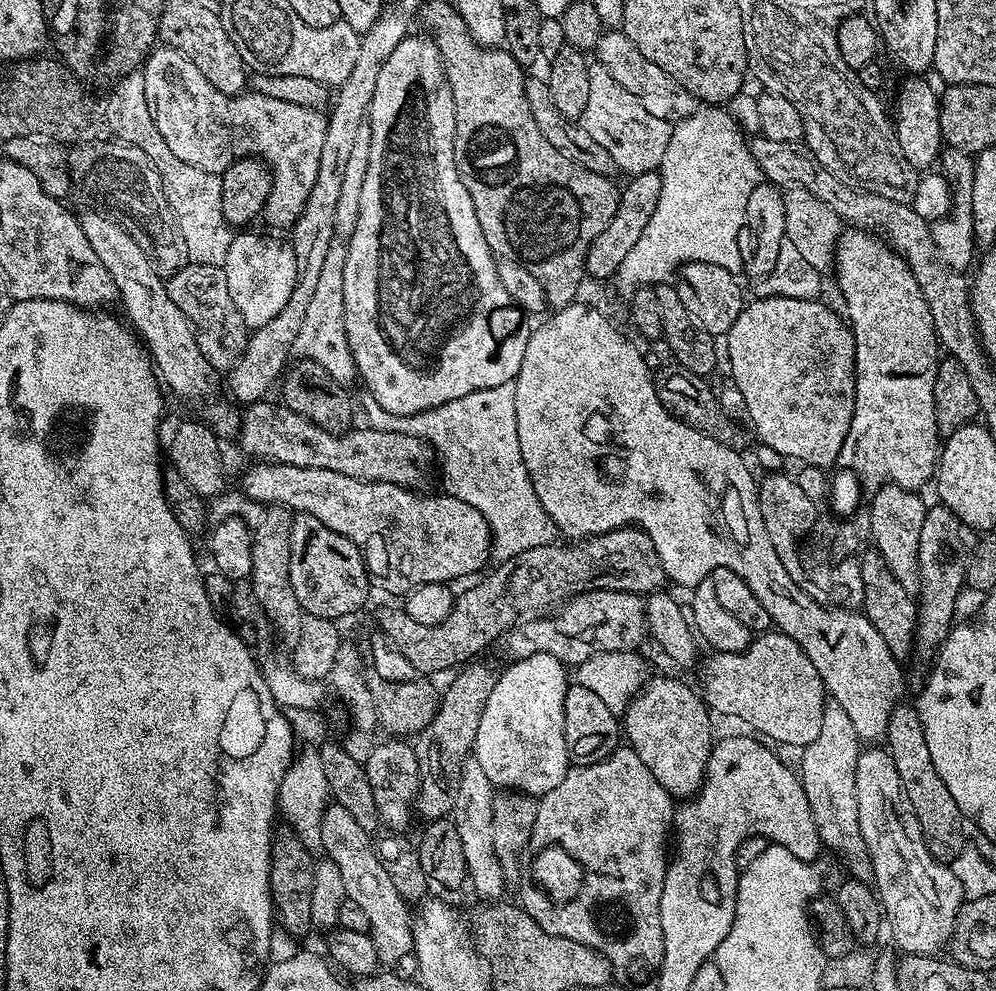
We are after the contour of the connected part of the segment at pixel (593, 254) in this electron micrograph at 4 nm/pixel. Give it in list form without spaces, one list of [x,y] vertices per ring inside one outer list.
[[[659,171],[643,172],[631,177],[627,182],[629,184],[620,192],[618,210],[614,214],[610,226],[606,226],[606,230],[602,230],[602,234],[598,234],[598,238],[594,238],[594,242],[584,255],[585,273],[601,282],[607,281],[607,276],[608,279],[615,277],[626,254],[630,254],[630,250],[636,245],[638,238],[642,238],[642,230],[646,230],[646,222],[650,222],[650,214],[654,214],[654,206],[658,206],[658,194],[662,192],[662,178]]]

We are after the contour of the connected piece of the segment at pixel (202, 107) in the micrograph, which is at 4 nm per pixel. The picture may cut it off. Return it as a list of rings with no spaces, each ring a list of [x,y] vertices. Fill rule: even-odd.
[[[167,46],[153,47],[148,59],[142,65],[144,74],[144,93],[146,106],[150,106],[150,118],[158,126],[158,134],[166,138],[174,158],[182,158],[190,166],[198,166],[203,172],[224,172],[231,164],[245,158],[259,158],[268,165],[272,173],[272,185],[264,203],[263,219],[268,219],[276,228],[291,229],[296,219],[302,214],[304,203],[314,190],[318,178],[318,158],[322,158],[322,138],[326,138],[328,117],[319,108],[294,106],[294,102],[282,102],[282,98],[270,98],[261,92],[245,91],[238,96],[222,94],[178,50]]]

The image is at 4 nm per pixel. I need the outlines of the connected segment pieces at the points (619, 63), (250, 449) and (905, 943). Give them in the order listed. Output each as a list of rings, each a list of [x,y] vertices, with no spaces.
[[[623,30],[601,31],[594,55],[600,59],[597,60],[599,67],[605,68],[610,78],[614,78],[618,86],[622,86],[622,90],[630,90],[630,94],[634,94],[634,98],[642,102],[647,112],[654,114],[654,118],[675,122],[685,120],[687,116],[693,116],[697,112],[698,101],[681,84],[674,82],[674,78],[670,78],[662,69],[654,66],[650,58],[640,53],[638,46],[630,42],[630,38]]]
[[[271,399],[258,400],[243,409],[238,441],[248,456],[257,461],[289,464],[318,470],[338,470],[350,478],[366,482],[386,482],[413,490],[428,476],[428,463],[434,460],[429,445],[405,432],[387,432],[371,426],[353,427],[347,432],[322,430],[313,420],[294,414],[283,402],[271,404]]]
[[[868,746],[863,749],[856,763],[854,794],[858,794],[858,830],[866,842],[868,857],[872,860],[872,878],[886,924],[892,927],[892,940],[904,954],[931,956],[949,943],[956,925],[956,914],[965,903],[962,882],[953,874],[947,863],[936,860],[924,844],[922,826],[918,826],[918,814],[904,796],[904,788],[898,778],[898,766],[890,758],[887,747]]]

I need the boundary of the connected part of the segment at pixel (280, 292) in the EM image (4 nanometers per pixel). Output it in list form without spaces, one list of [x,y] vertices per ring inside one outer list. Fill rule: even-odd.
[[[252,230],[233,235],[222,267],[234,306],[238,308],[248,328],[255,330],[270,322],[290,300],[290,293],[297,280],[297,263],[287,241],[248,231]]]

